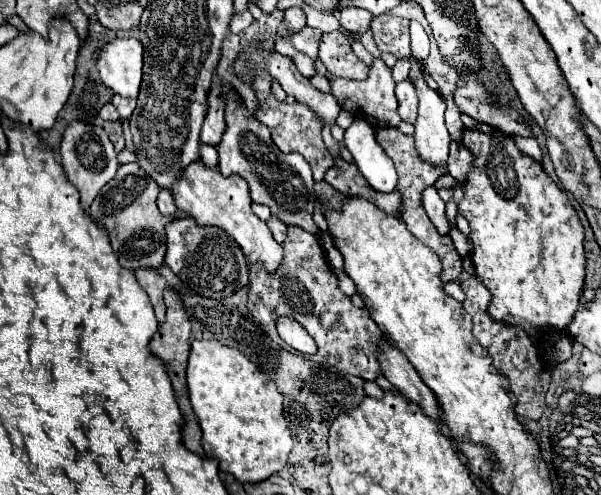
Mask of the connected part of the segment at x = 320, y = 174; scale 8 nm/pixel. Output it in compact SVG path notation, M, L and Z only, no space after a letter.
M260 69L252 75L252 91L256 93L256 99L258 99L258 111L254 117L270 129L272 141L282 153L300 153L310 163L314 181L322 181L326 171L334 165L334 159L330 157L328 149L324 147L324 141L320 135L320 131L322 131L320 119L302 103L290 105L286 101L278 101L270 91L270 81L272 81L272 77L264 69Z

